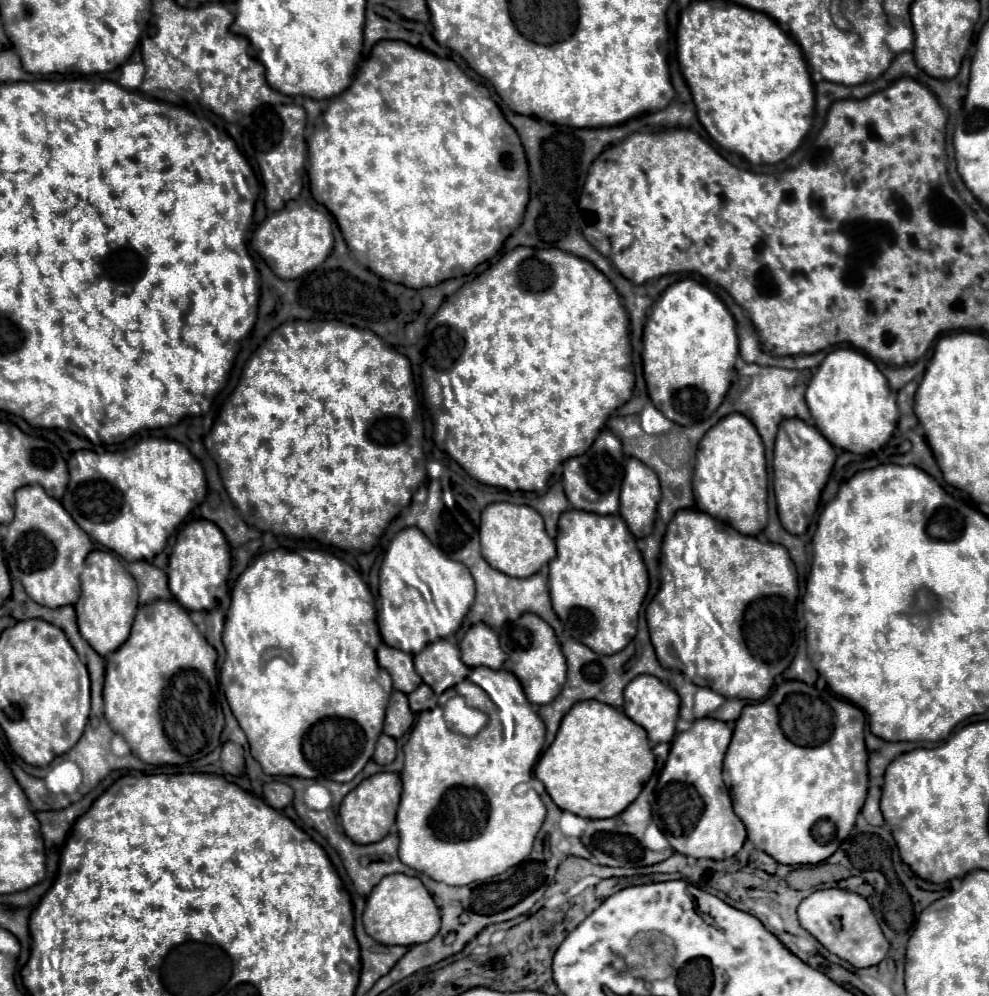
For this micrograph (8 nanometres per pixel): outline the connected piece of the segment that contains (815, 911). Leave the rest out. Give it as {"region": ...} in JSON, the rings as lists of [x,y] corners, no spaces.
{"region":[[[842,888],[816,890],[800,902],[798,920],[800,926],[808,930],[818,942],[822,942],[830,952],[834,952],[842,960],[848,960],[856,968],[874,966],[882,962],[888,952],[888,940],[884,938],[868,900],[856,892]]]}

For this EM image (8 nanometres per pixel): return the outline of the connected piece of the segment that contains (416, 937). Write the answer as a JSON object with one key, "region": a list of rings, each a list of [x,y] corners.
{"region":[[[390,874],[384,876],[370,892],[366,900],[366,910],[364,910],[364,928],[366,934],[372,936],[380,944],[400,944],[400,946],[412,946],[420,942],[432,940],[438,930],[440,930],[440,910],[422,884],[420,878],[416,876],[406,876],[406,874]]]}

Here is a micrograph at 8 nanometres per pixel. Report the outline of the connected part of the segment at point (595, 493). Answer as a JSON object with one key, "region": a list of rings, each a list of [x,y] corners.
{"region":[[[602,430],[586,454],[568,458],[564,462],[562,478],[564,478],[566,498],[576,510],[586,510],[594,514],[616,514],[620,484],[624,478],[624,466],[626,466],[626,456],[622,452],[620,440],[612,432]]]}

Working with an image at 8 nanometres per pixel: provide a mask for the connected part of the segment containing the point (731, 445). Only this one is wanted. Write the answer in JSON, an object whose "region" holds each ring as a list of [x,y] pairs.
{"region":[[[740,414],[724,416],[716,426],[712,426],[698,444],[696,452],[696,466],[694,466],[694,500],[698,510],[710,514],[712,518],[730,524],[740,534],[758,536],[768,520],[768,506],[766,506],[766,492],[768,492],[768,474],[766,474],[766,458],[760,434],[752,428],[752,422]]]}

